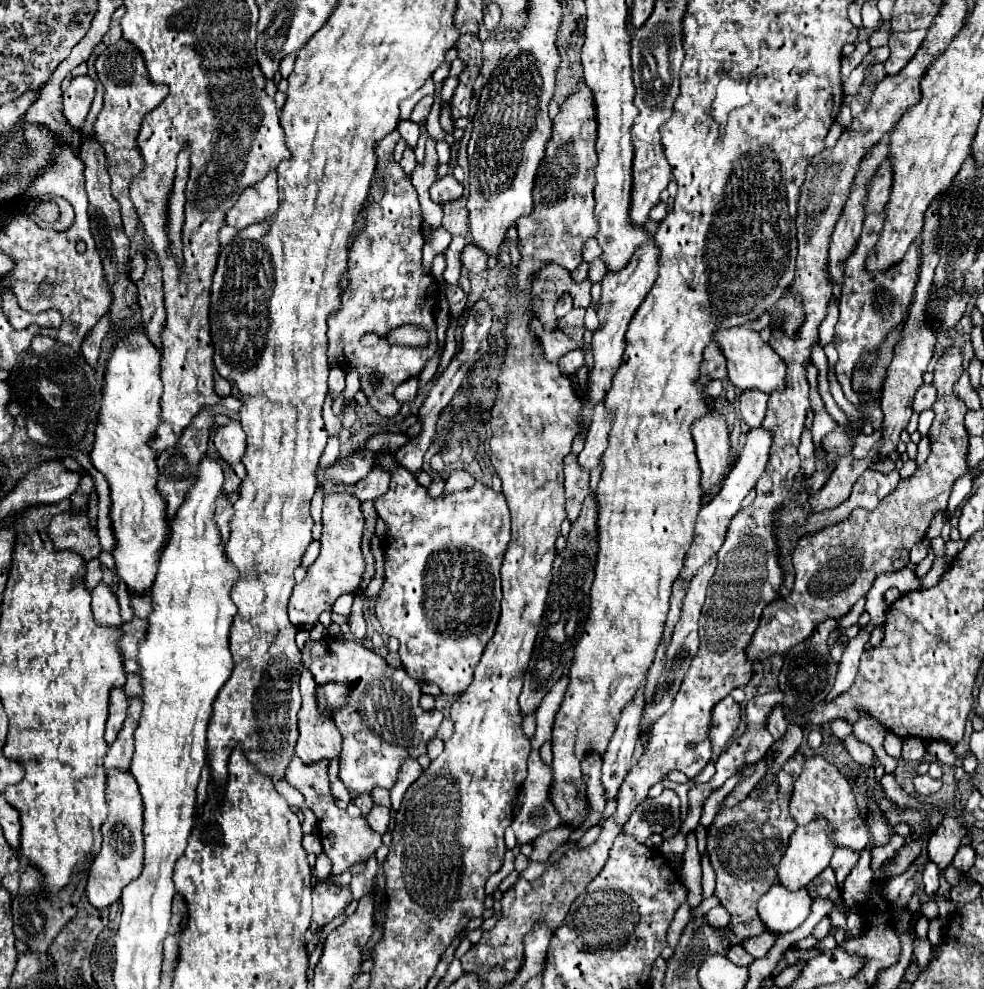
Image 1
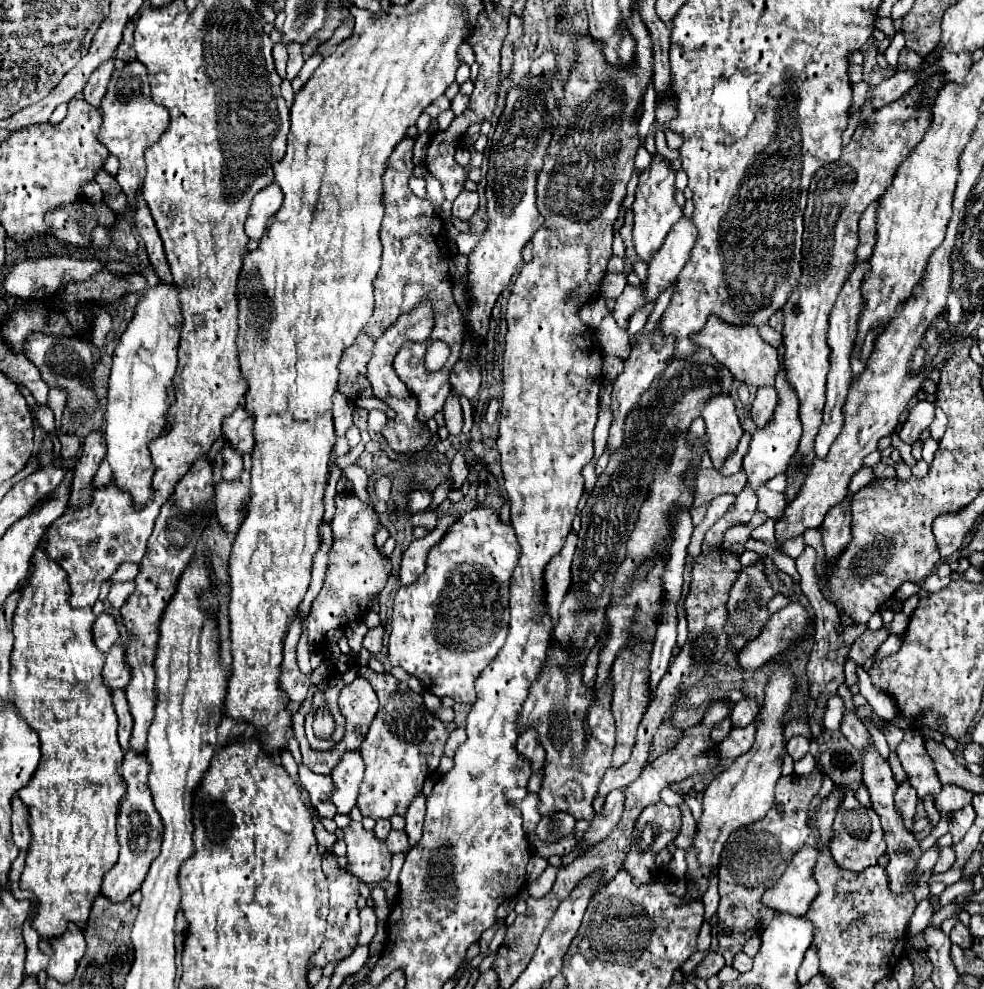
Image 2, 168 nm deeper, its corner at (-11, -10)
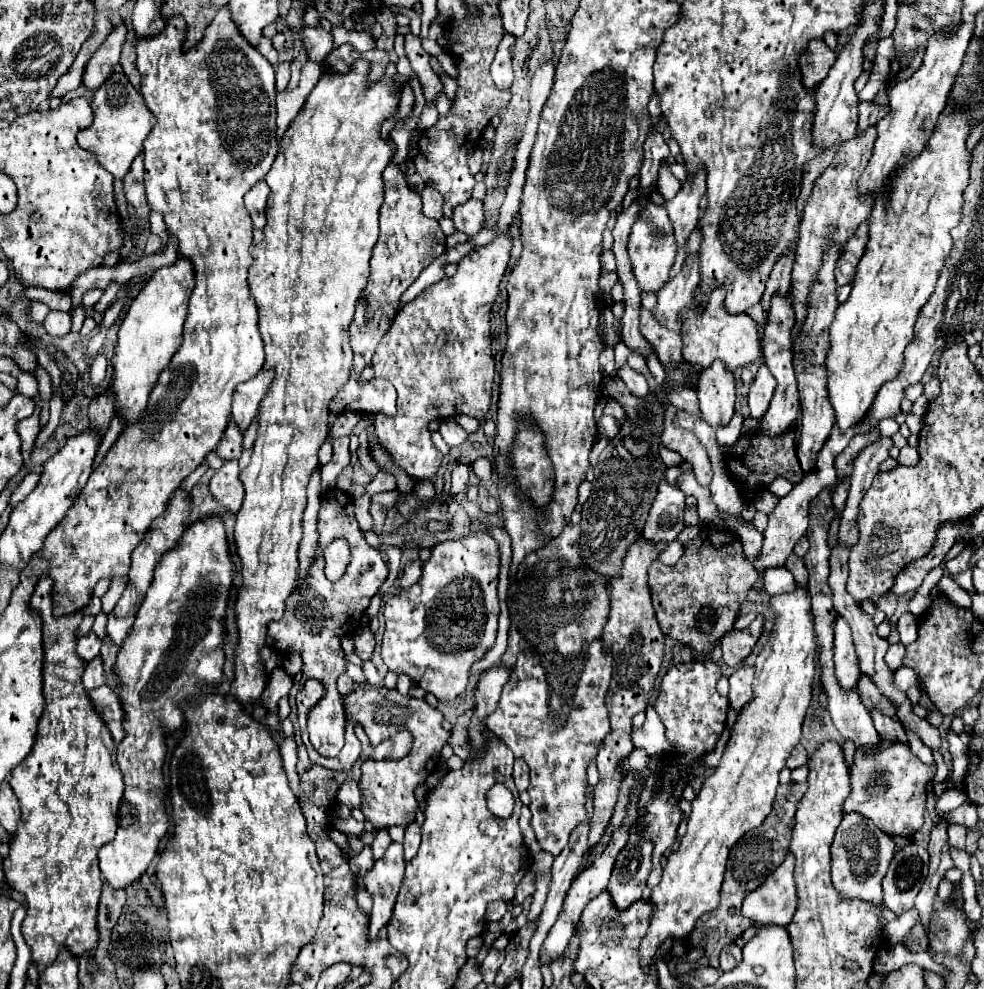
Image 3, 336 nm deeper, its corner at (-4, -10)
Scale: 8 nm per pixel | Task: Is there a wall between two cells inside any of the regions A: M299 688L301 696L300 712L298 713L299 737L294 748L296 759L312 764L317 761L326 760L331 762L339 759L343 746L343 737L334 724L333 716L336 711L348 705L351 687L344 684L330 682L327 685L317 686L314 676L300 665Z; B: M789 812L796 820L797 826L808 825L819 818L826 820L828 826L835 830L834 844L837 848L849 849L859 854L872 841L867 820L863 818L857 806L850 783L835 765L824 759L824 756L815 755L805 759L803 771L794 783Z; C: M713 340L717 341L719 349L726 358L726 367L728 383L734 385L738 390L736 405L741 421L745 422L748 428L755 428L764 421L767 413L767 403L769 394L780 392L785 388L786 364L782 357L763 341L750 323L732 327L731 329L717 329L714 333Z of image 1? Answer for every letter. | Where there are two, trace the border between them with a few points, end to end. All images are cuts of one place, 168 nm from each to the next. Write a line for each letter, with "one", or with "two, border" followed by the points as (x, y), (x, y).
A: two, border (317, 686), (314, 693), (318, 709), (327, 717), (332, 718)
B: one
C: two, border (738, 391), (744, 388), (758, 388), (768, 394)

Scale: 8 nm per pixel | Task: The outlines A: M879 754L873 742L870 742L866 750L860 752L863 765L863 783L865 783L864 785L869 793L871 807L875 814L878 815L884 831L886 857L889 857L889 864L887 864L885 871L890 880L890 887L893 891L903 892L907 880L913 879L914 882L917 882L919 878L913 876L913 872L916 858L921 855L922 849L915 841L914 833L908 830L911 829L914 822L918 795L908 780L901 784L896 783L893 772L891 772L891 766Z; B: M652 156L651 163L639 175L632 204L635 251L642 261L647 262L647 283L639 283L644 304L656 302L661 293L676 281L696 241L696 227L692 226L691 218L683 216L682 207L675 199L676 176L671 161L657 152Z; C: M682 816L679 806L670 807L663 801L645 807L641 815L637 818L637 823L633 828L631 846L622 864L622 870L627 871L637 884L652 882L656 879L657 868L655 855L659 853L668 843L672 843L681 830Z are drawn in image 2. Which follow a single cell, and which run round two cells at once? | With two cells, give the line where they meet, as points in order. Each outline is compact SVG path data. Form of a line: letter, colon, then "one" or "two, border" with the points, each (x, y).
A: two, border (898, 784), (894, 792), (894, 804), (902, 817), (902, 823), (907, 829)
B: two, border (683, 217), (667, 232), (662, 240), (662, 244), (650, 255), (647, 262)
C: one

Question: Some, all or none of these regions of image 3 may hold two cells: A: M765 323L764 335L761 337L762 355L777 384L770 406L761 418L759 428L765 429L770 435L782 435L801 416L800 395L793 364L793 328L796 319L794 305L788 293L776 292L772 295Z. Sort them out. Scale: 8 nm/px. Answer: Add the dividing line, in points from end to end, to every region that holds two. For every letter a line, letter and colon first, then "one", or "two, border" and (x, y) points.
A: one

